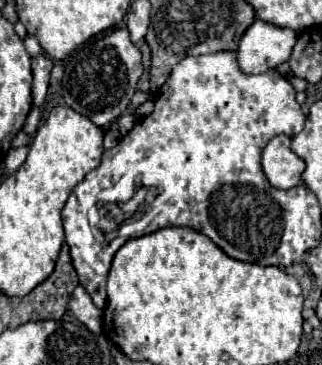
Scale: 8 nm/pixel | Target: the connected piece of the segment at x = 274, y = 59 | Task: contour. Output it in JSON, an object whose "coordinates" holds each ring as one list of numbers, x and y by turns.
{"coordinates":[[256,19,240,37,236,49,236,61,240,71,256,75,268,69,276,69,290,57,296,35,298,33,292,29,280,29]]}

